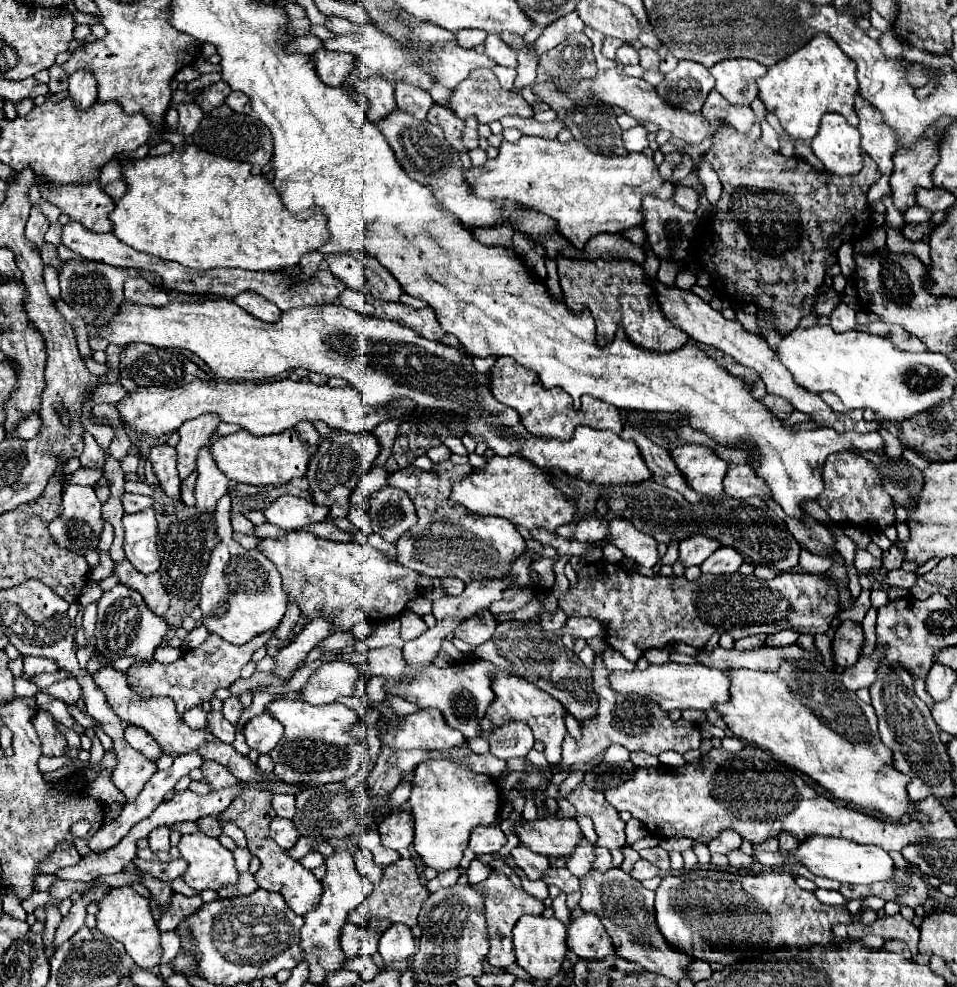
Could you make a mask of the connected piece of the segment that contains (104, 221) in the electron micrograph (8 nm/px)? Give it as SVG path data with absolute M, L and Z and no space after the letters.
M36 177L36 185L42 199L60 207L60 211L70 215L72 221L82 223L94 233L112 231L112 221L108 219L108 213L110 209L114 209L114 201L100 189L98 181L50 189L50 185L46 185L46 177Z

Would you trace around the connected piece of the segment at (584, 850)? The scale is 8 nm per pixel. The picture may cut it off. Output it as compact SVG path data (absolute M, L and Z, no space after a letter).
M582 839L578 849L574 849L574 853L570 853L570 857L566 857L566 867L572 875L582 879L586 873L590 873L592 861L594 861L594 847L586 839Z

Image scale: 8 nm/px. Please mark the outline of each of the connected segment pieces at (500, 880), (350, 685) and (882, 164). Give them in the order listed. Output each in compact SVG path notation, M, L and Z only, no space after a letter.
M492 871L488 875L488 879L480 881L474 885L474 889L478 889L482 893L484 905L486 905L486 925L488 925L488 937L490 937L490 951L486 955L488 963L496 969L504 969L508 965L512 965L516 961L514 957L514 947L512 947L512 929L514 923L522 917L522 915L542 915L544 911L544 903L532 895L518 895L518 889L512 885L512 881L502 873L502 871Z
M330 661L312 671L308 683L300 691L300 699L312 705L334 703L338 697L352 695L360 671L350 661Z
M856 97L856 115L860 119L858 129L862 133L864 153L876 161L882 175L890 177L890 173L894 171L892 155L898 149L894 133L882 121L882 113L878 113L878 109L866 103L862 97Z

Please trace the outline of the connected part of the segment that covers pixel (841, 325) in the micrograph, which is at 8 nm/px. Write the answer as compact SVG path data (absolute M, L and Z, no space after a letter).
M840 303L832 315L830 315L830 327L838 333L842 331L850 331L850 329L856 329L856 311L852 307L848 307L846 303Z

